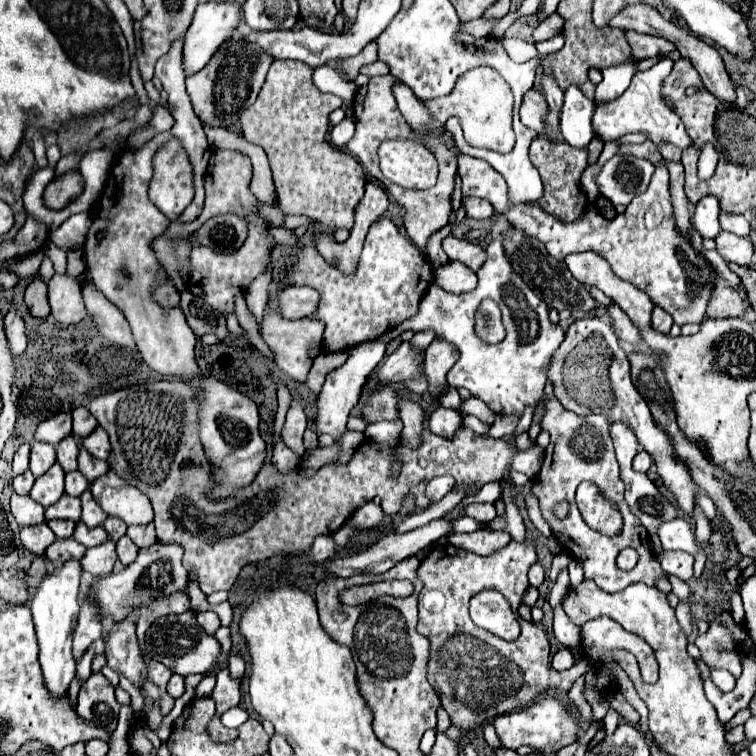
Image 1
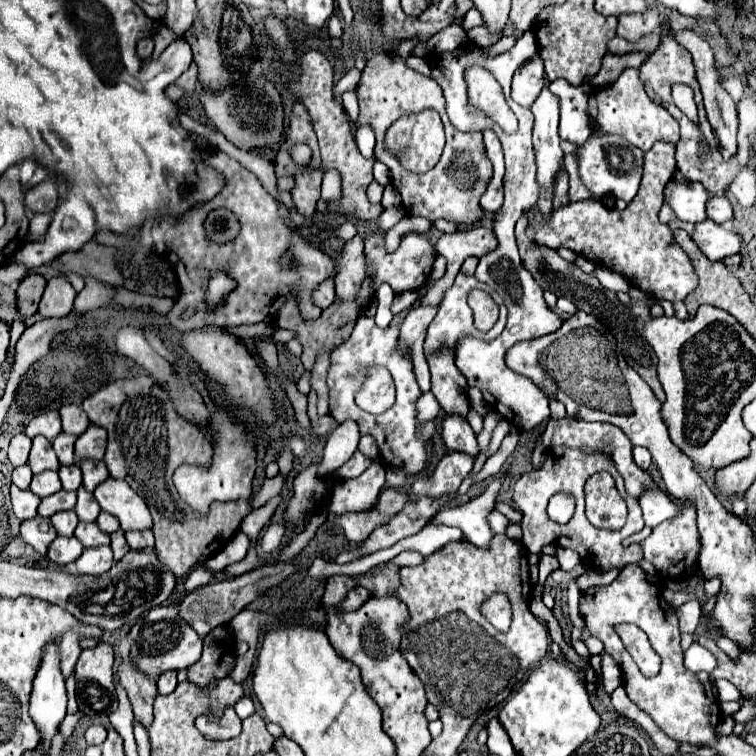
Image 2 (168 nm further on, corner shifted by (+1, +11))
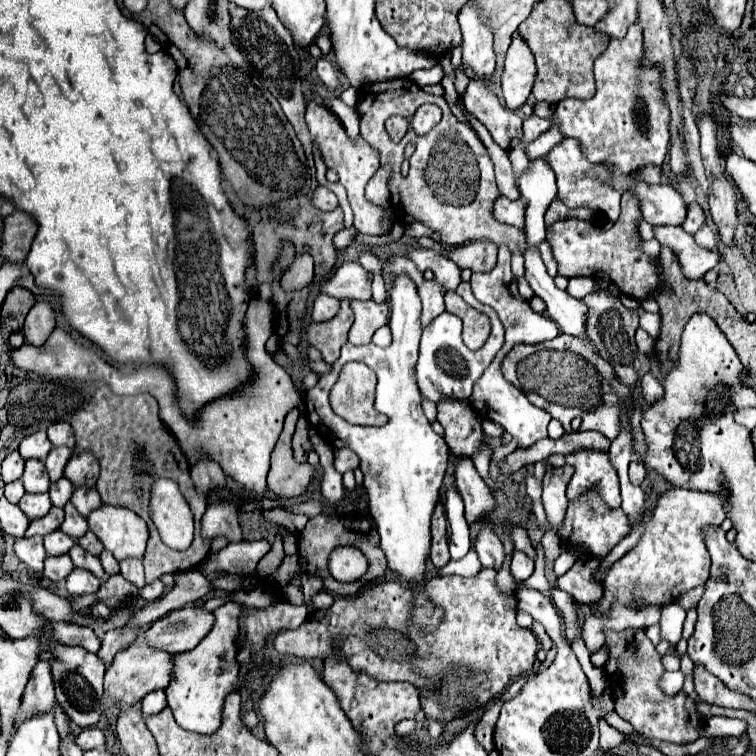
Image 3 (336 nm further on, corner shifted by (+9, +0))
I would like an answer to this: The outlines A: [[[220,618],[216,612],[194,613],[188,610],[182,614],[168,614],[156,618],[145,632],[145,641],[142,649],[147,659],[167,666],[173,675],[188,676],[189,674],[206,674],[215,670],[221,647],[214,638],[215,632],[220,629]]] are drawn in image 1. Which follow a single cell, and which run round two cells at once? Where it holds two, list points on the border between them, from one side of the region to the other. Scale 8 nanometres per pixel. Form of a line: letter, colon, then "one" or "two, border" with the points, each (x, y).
A: two, border (196, 613), (195, 619), (197, 623), (207, 634), (212, 636)

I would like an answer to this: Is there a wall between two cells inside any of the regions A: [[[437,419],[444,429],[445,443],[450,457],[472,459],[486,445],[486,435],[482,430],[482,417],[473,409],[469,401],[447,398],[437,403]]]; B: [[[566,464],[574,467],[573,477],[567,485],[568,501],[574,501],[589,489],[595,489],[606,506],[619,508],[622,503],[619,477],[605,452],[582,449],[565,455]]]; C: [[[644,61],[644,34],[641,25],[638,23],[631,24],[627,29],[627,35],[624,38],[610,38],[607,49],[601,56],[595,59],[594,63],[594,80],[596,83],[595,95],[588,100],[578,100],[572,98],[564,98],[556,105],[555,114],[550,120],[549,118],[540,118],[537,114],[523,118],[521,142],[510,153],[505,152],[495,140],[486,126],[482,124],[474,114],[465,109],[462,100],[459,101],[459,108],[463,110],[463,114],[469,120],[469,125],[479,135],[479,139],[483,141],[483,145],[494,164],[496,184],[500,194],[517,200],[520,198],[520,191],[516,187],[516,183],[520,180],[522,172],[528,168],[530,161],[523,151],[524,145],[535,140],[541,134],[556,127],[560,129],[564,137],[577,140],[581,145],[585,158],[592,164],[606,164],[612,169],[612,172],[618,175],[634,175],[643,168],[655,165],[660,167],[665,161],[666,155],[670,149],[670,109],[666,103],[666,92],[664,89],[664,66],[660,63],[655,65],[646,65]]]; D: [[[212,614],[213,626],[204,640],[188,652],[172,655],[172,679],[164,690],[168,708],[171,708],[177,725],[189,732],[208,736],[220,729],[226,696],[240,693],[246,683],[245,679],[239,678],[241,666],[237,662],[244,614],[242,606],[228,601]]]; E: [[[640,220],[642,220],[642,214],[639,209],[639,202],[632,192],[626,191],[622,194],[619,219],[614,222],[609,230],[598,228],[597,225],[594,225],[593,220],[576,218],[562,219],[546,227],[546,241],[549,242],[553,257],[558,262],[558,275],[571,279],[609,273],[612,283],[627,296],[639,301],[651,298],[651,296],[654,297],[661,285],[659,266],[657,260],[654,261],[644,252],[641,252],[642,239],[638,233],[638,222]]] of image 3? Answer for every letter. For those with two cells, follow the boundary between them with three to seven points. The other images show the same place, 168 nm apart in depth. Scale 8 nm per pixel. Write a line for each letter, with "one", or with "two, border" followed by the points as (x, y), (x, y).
A: one
B: one
C: two, border (508, 153), (508, 160), (516, 181)
D: one
E: one

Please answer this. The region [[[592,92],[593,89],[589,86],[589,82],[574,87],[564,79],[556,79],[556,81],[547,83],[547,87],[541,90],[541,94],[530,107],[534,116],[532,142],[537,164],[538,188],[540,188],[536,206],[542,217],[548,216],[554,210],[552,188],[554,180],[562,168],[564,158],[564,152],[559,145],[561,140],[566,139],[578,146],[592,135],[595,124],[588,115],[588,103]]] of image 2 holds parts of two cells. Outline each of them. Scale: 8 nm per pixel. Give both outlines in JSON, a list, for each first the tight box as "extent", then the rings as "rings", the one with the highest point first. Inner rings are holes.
[{"extent":[547,79,595,146],"rings":[[[556,79],[547,83],[547,88],[560,100],[560,138],[571,141],[576,146],[583,144],[595,127],[588,115],[589,98],[593,92],[589,82],[574,87],[564,79]]]},{"extent":[530,87,564,216],"rings":[[[544,87],[541,90],[541,94],[537,97],[537,100],[533,102],[530,107],[534,116],[534,125],[532,129],[532,142],[536,157],[537,164],[537,182],[538,188],[540,188],[540,194],[538,194],[538,200],[536,206],[539,210],[539,215],[548,216],[553,212],[552,204],[552,188],[554,180],[562,168],[562,159],[564,158],[564,152],[561,149],[561,138],[558,132],[560,121],[560,100],[557,95],[554,95],[550,89]]]}]

